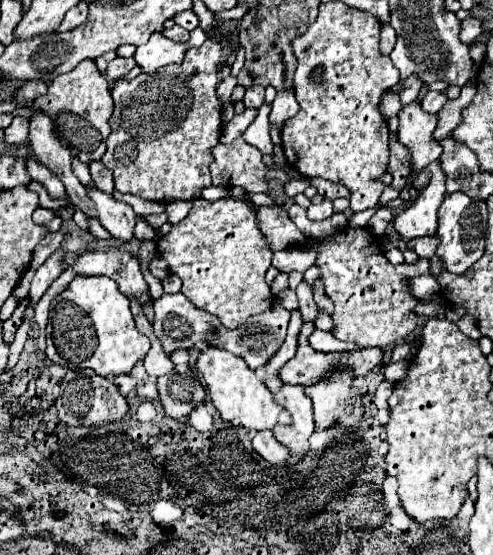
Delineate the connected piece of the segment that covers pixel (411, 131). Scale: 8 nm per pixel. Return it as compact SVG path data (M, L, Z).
M416 101L404 107L398 113L398 117L400 127L396 139L410 151L410 169L412 169L410 183L414 189L422 191L430 181L430 173L426 171L426 167L438 161L442 155L440 143L432 139L432 131L438 125L438 117L426 113Z

